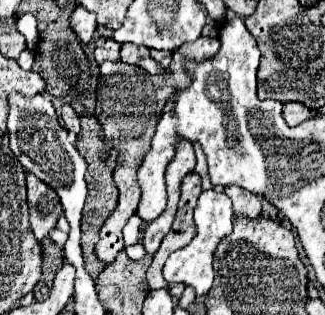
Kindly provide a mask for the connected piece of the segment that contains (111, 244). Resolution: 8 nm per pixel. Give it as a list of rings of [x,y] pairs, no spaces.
[[[104,62],[100,64],[100,82],[98,82],[98,100],[96,100],[96,118],[102,124],[104,136],[118,150],[118,164],[114,170],[114,182],[118,186],[118,206],[104,222],[100,230],[100,240],[96,244],[98,258],[108,264],[122,250],[122,228],[132,214],[136,214],[140,202],[138,170],[144,162],[144,152],[150,148],[152,132],[160,122],[162,110],[168,96],[172,94],[172,82],[164,76],[152,76],[142,68],[124,62]]]

